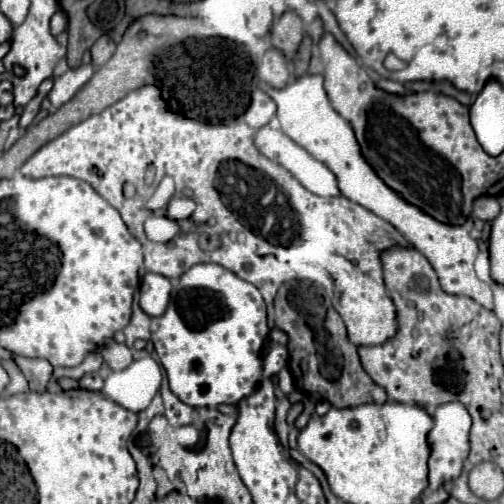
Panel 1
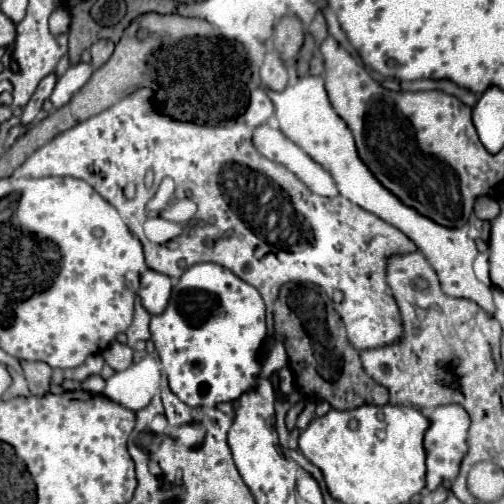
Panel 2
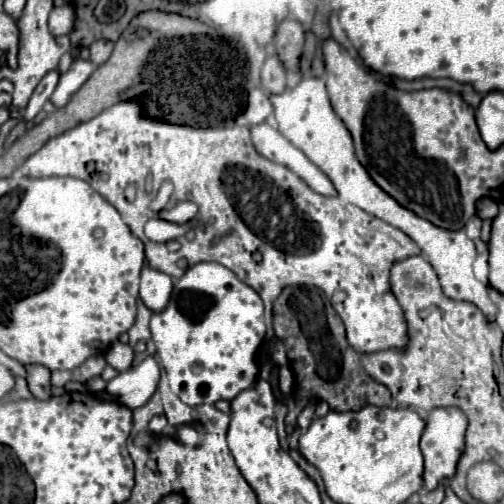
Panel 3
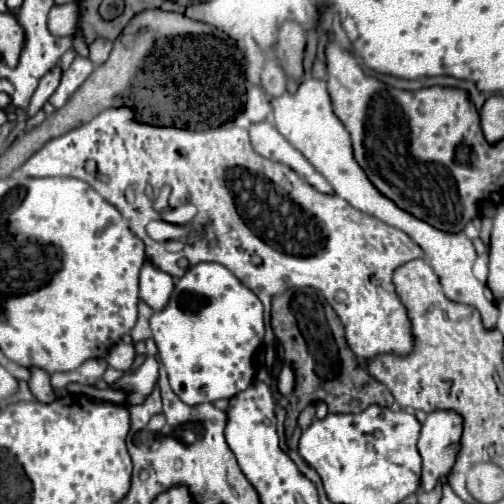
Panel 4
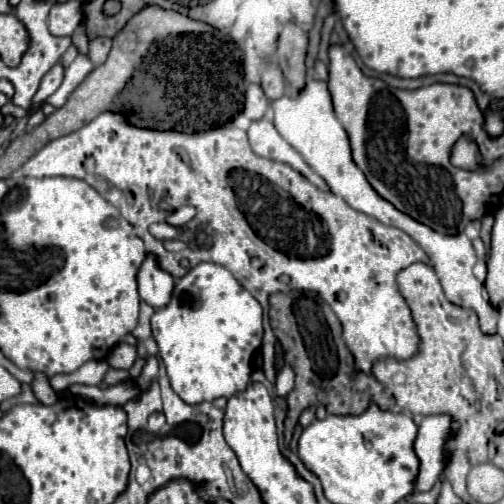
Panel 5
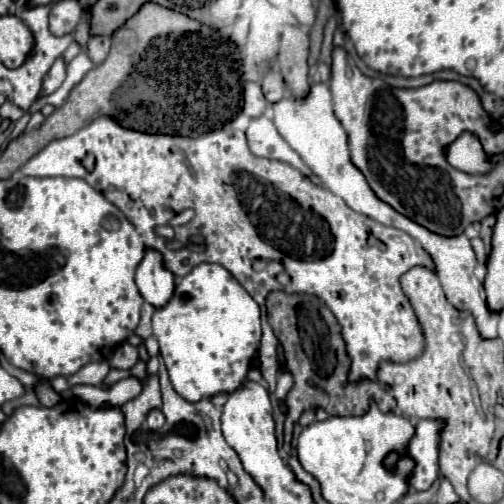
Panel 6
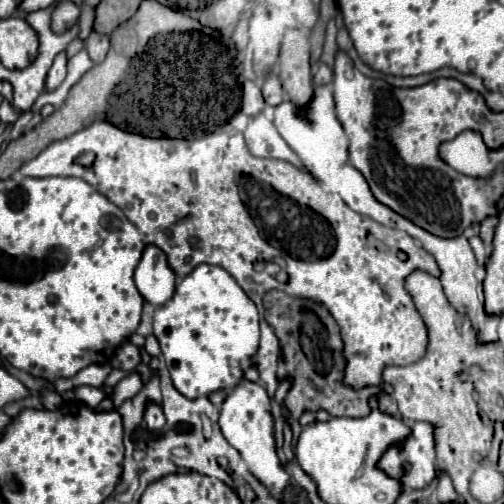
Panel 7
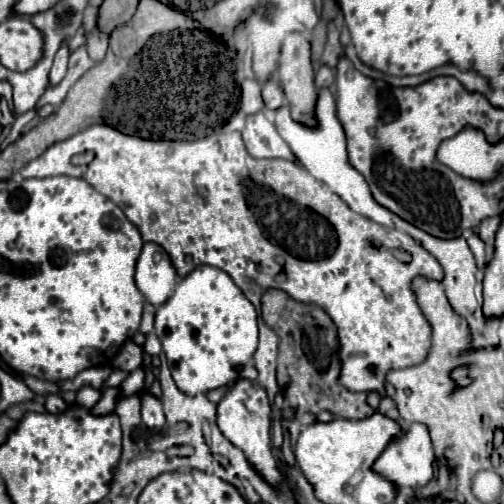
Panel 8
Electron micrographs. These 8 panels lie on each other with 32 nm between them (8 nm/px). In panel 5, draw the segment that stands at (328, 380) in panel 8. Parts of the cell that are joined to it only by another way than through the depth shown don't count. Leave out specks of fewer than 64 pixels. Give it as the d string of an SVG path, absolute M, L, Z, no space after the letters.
M292 290L270 296L270 324L282 344L284 360L296 374L296 386L288 396L290 410L302 412L310 404L324 404L328 414L362 414L370 402L388 410L392 396L370 374L354 370L354 356L342 338L342 324L320 294Z

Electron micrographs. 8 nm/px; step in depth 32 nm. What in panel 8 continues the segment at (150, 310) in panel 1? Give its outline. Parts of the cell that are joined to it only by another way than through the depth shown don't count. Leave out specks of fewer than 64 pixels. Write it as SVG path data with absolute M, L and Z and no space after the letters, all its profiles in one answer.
M144 244L136 264L136 286L154 306L164 304L164 300L172 296L176 270L172 268L170 256L158 244Z

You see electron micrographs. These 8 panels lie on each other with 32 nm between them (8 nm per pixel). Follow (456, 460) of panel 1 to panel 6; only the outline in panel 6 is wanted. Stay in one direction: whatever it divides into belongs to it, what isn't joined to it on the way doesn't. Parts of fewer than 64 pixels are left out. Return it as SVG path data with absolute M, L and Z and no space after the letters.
M420 420L416 424L416 434L410 442L410 456L416 460L418 468L410 478L409 490L428 490L438 478L438 450L442 430L444 420Z

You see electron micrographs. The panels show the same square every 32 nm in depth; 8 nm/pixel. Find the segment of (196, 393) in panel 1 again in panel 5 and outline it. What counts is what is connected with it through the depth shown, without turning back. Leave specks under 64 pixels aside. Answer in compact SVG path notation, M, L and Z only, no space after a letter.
M202 262L176 282L170 302L154 312L152 336L158 344L158 352L162 352L162 362L166 366L172 390L186 404L200 404L206 400L212 402L220 396L230 398L250 384L252 360L264 336L262 306L224 266Z

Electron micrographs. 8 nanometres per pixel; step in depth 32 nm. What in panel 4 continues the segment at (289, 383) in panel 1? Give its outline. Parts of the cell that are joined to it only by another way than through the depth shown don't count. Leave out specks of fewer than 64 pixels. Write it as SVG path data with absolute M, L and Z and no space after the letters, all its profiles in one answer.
M288 364L282 366L277 377L277 389L281 395L289 395L295 386L295 374Z

